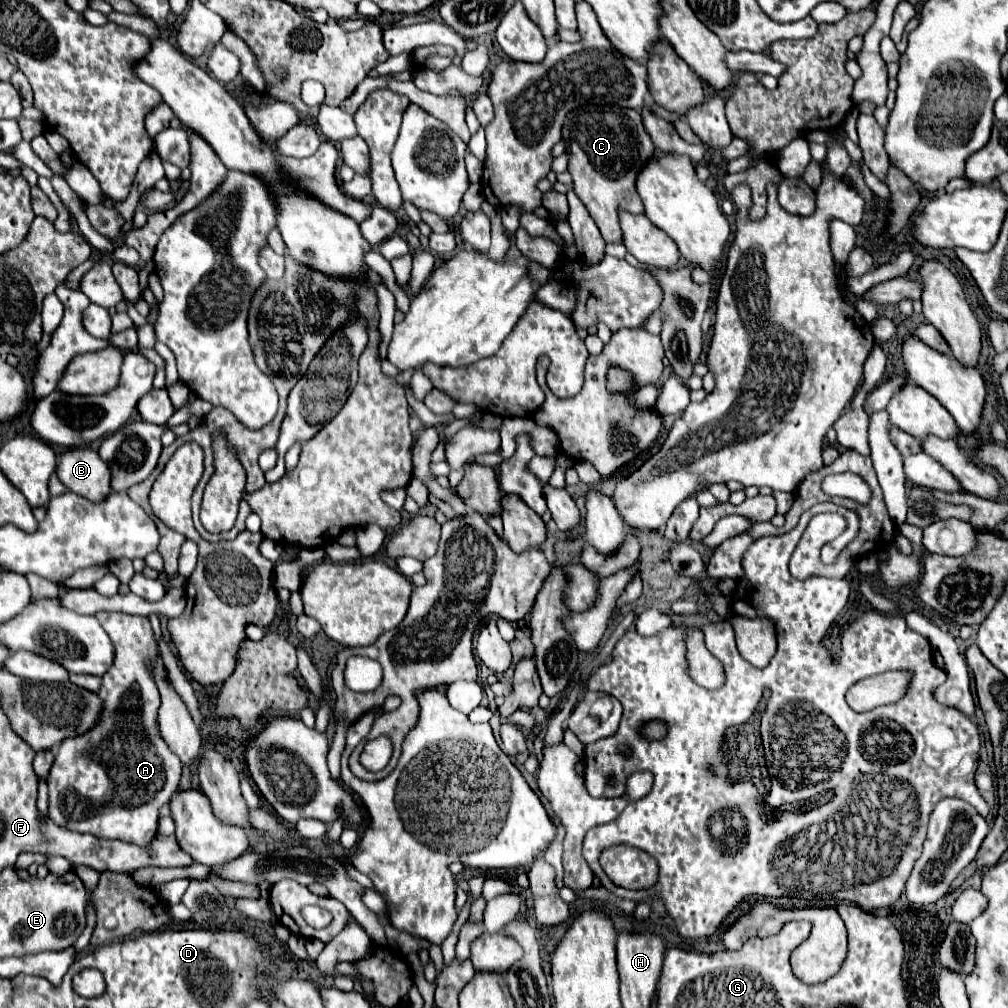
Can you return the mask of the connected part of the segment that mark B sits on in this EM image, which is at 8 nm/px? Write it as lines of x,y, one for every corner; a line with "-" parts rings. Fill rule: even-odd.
71,448
59,456
59,480
87,500
103,500
111,492
111,476
107,464
91,448

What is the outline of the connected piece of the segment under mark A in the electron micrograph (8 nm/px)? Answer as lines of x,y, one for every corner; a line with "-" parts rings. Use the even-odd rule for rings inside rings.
97,612
95,618
115,644
115,662
113,668
103,676
103,686
99,690
103,706
97,724
85,734
65,738
55,754
55,762
47,778
49,818
57,826
65,826
75,832
87,832
97,838
123,840
147,848
157,836
159,808
171,800
181,780
181,760
171,752
159,732
159,692
149,672
145,672
145,660
157,652
157,644
149,618
145,616
133,616
125,612

